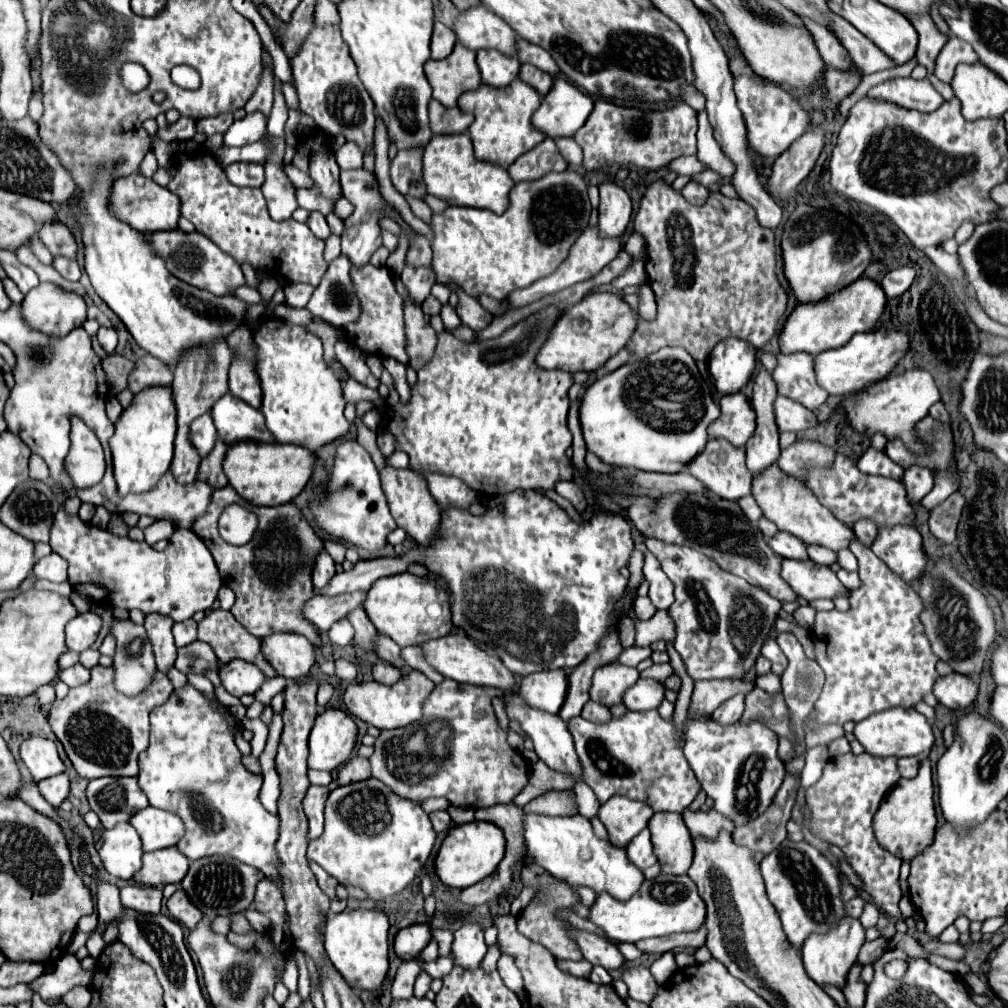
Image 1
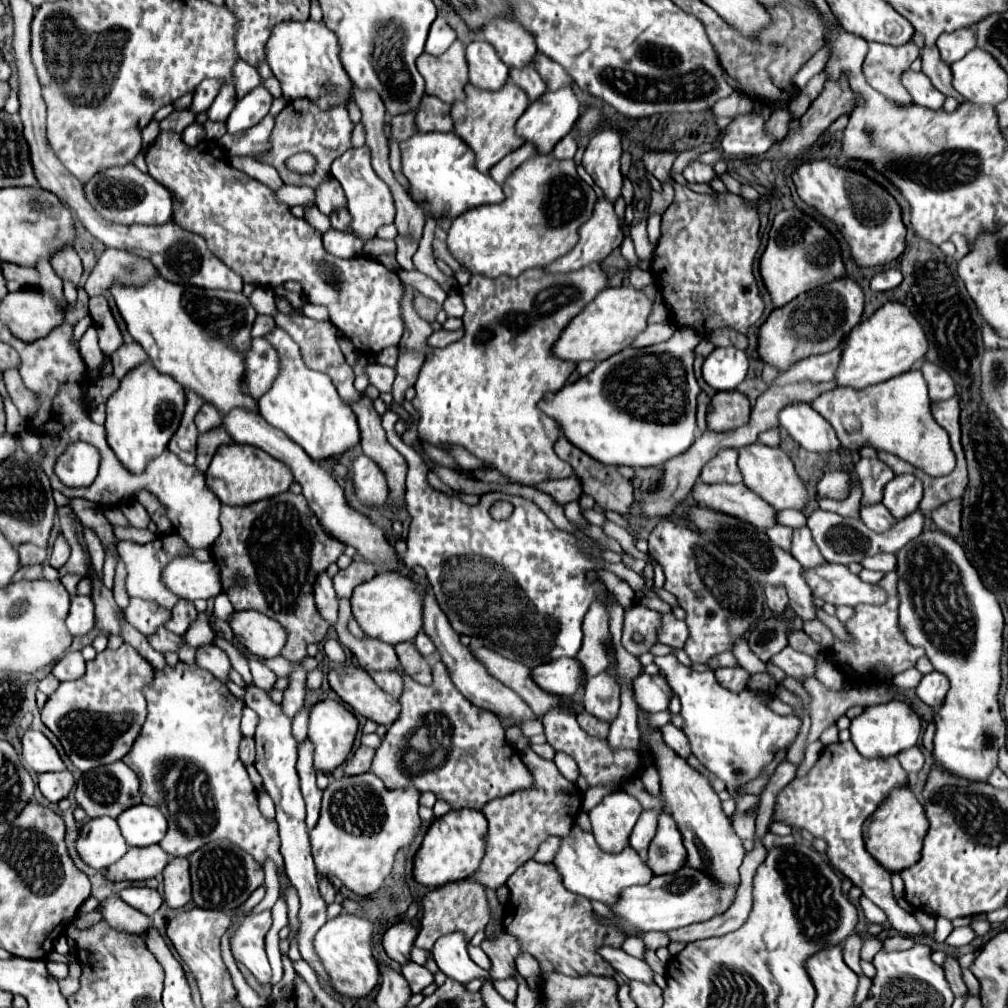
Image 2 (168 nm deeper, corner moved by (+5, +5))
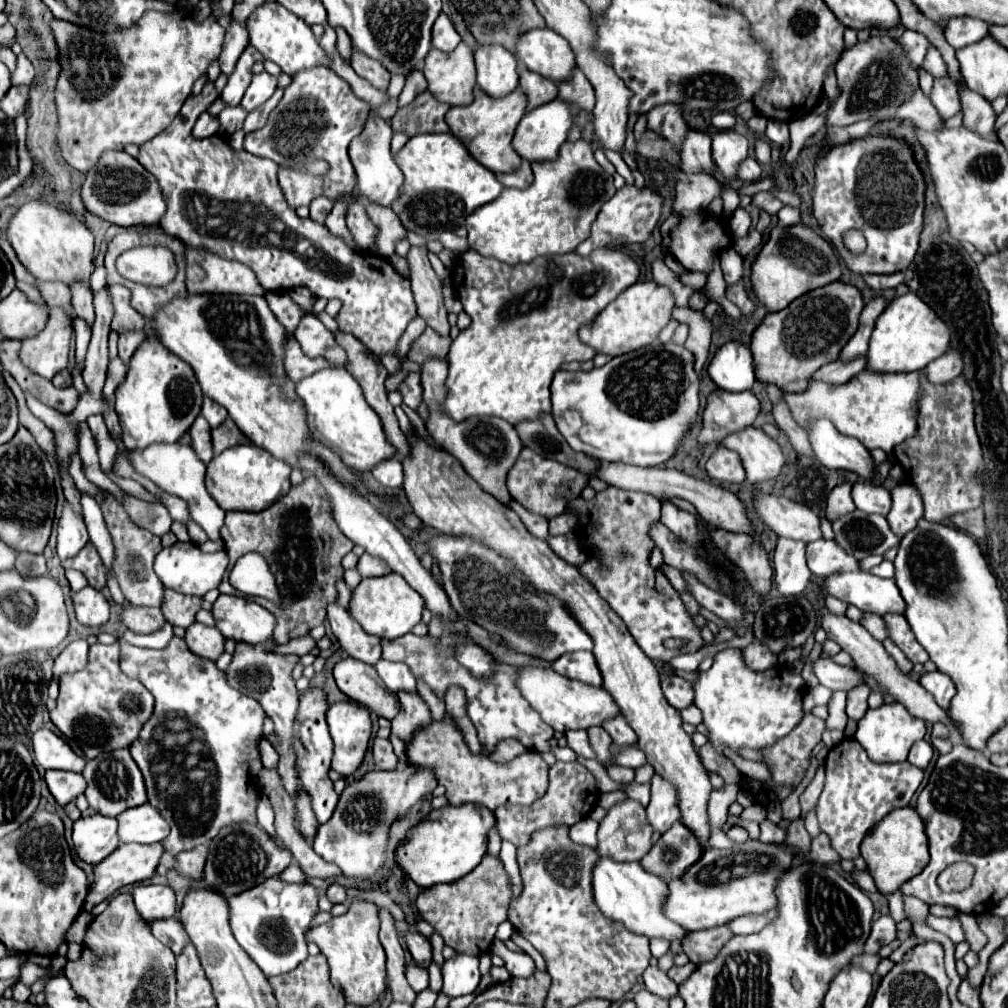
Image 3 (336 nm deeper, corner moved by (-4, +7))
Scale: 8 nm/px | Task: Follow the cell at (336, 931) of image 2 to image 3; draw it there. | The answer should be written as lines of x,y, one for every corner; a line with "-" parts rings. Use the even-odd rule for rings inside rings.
354,898
346,913
310,931
310,941
318,943
321,953
326,956
332,983
342,989
348,1003
362,1007
374,1003
386,989
386,955
378,936
380,919
376,907
372,902

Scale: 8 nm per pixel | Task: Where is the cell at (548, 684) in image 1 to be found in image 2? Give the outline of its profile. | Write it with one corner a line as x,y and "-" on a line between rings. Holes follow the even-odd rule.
559,657
551,663
543,663
533,669
533,679
547,693
559,697
571,697
585,687
585,671
577,659

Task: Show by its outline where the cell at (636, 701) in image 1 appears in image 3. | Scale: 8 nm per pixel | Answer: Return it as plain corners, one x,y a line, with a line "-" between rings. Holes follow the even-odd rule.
670,675
662,681
662,691
668,699
668,703
674,707
674,709
684,709
688,707
692,701
694,701
694,693
692,693
692,687
688,685
686,679
678,677
678,675

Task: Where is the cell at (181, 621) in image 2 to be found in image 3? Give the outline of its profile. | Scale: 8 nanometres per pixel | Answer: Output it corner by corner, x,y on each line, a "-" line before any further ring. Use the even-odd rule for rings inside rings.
166,589
162,613
170,625
178,625
178,627
188,629
196,621
196,613
200,609
202,609
200,597
188,597
188,595
180,595
172,589

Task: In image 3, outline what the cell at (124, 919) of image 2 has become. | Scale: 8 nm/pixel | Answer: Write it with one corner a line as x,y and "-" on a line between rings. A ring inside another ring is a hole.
154,919
148,925
150,925
150,933
158,941
168,945
174,951
174,955
178,955
182,951
182,947
188,943
188,937
182,929
182,923
176,919

